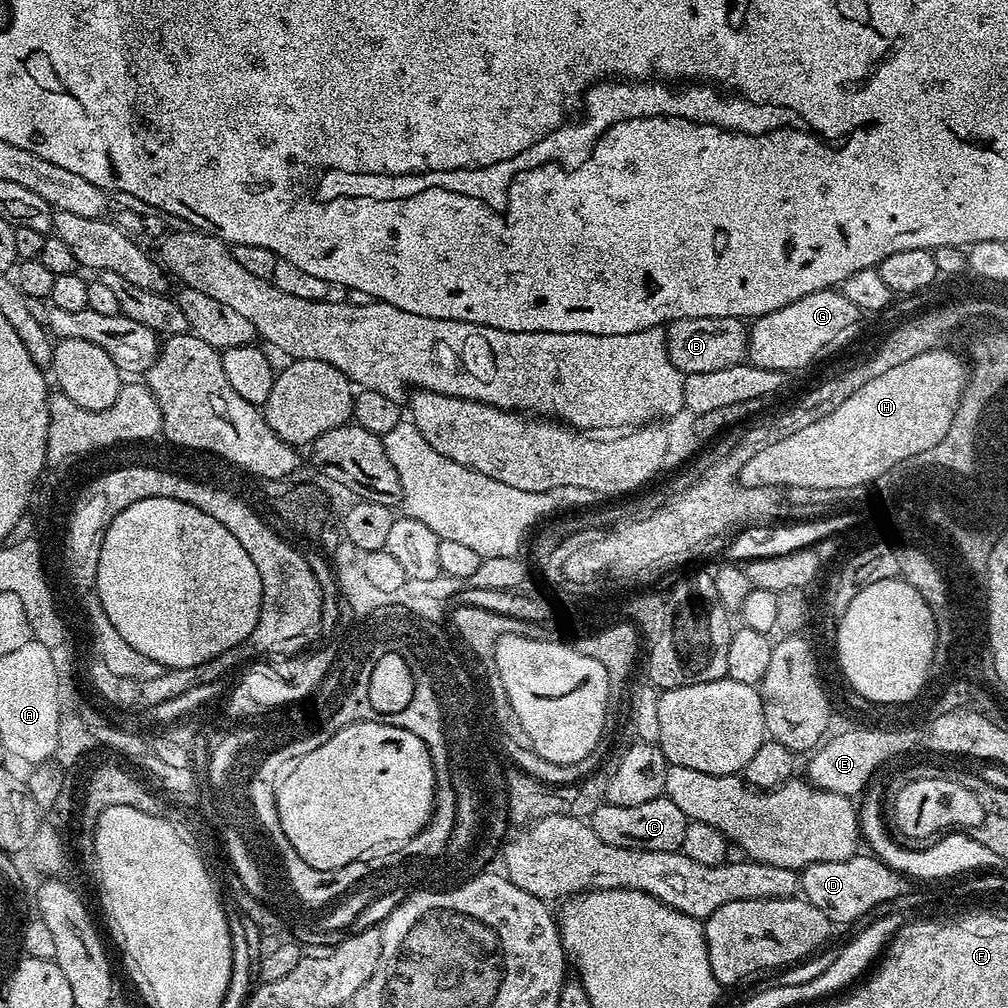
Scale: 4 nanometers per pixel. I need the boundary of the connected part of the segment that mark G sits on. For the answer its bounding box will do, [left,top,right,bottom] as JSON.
[748,288,860,374]

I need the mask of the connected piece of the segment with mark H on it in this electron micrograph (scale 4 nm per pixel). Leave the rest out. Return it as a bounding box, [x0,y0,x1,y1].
[739,352,964,490]

